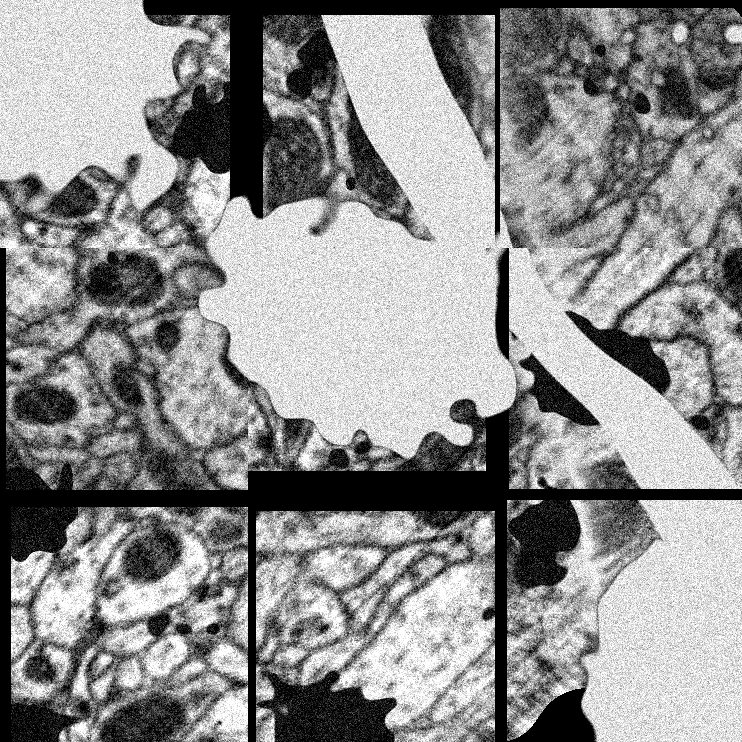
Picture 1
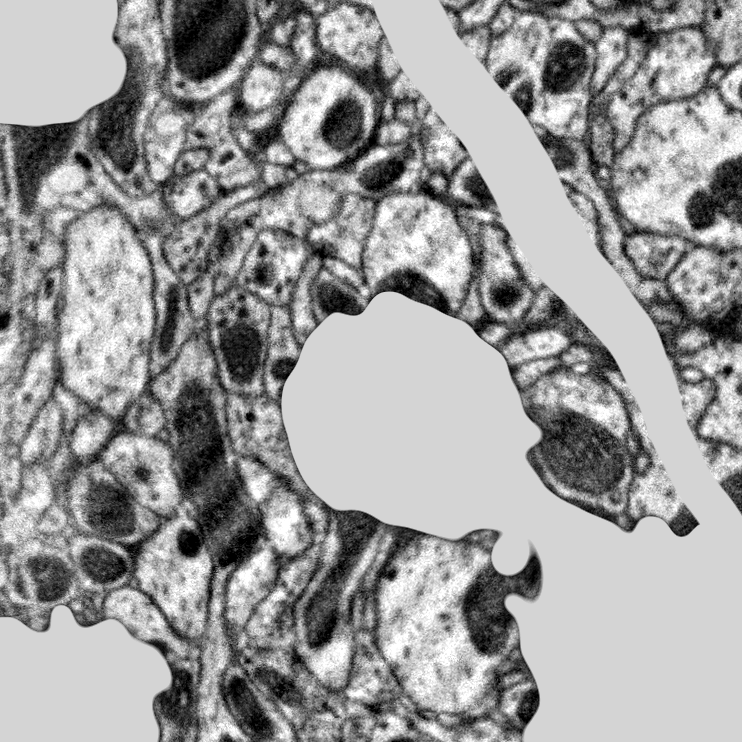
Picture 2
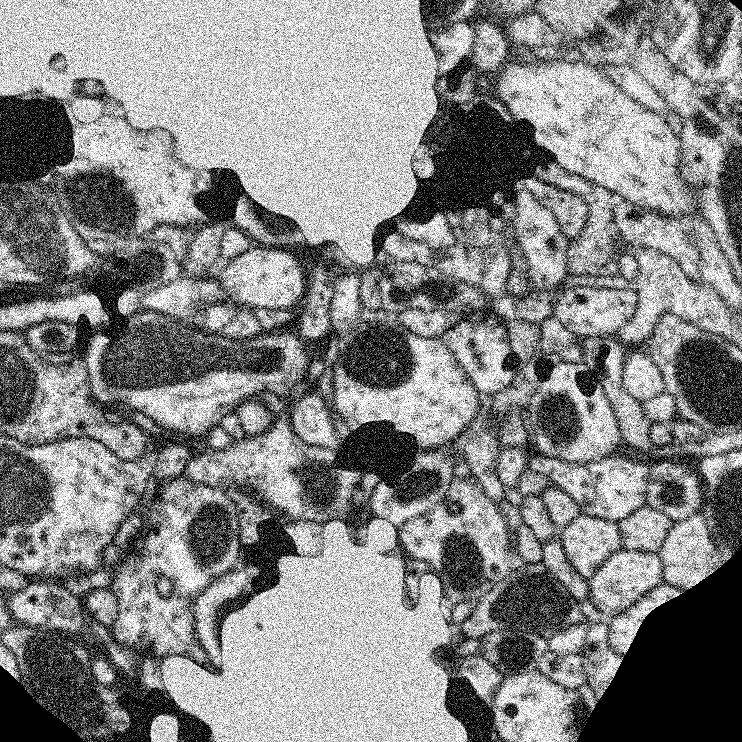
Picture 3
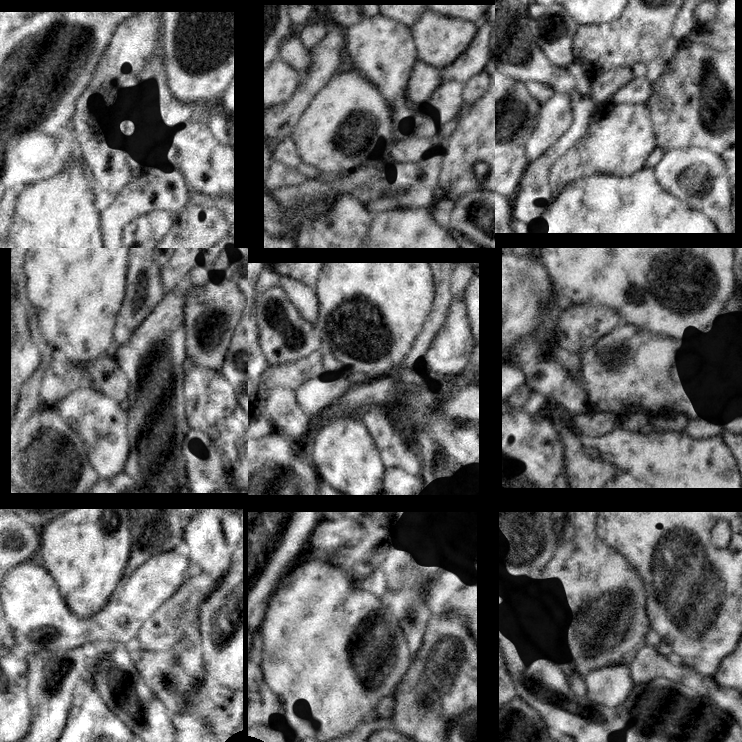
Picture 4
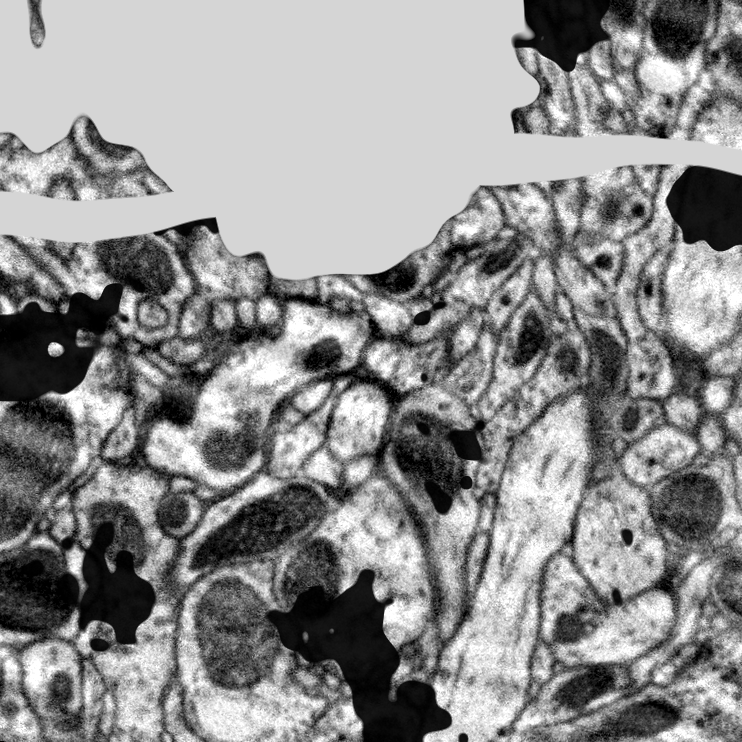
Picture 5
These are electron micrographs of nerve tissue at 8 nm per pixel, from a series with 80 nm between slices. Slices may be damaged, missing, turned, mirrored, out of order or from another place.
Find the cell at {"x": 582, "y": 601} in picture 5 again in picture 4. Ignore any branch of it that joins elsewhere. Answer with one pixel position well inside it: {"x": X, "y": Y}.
{"x": 32, "y": 605}

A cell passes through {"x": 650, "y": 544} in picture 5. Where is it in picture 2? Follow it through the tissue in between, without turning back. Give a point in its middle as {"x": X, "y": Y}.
{"x": 172, "y": 570}

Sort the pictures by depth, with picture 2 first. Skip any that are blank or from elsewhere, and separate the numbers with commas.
2, 4, 3, 1, 5

